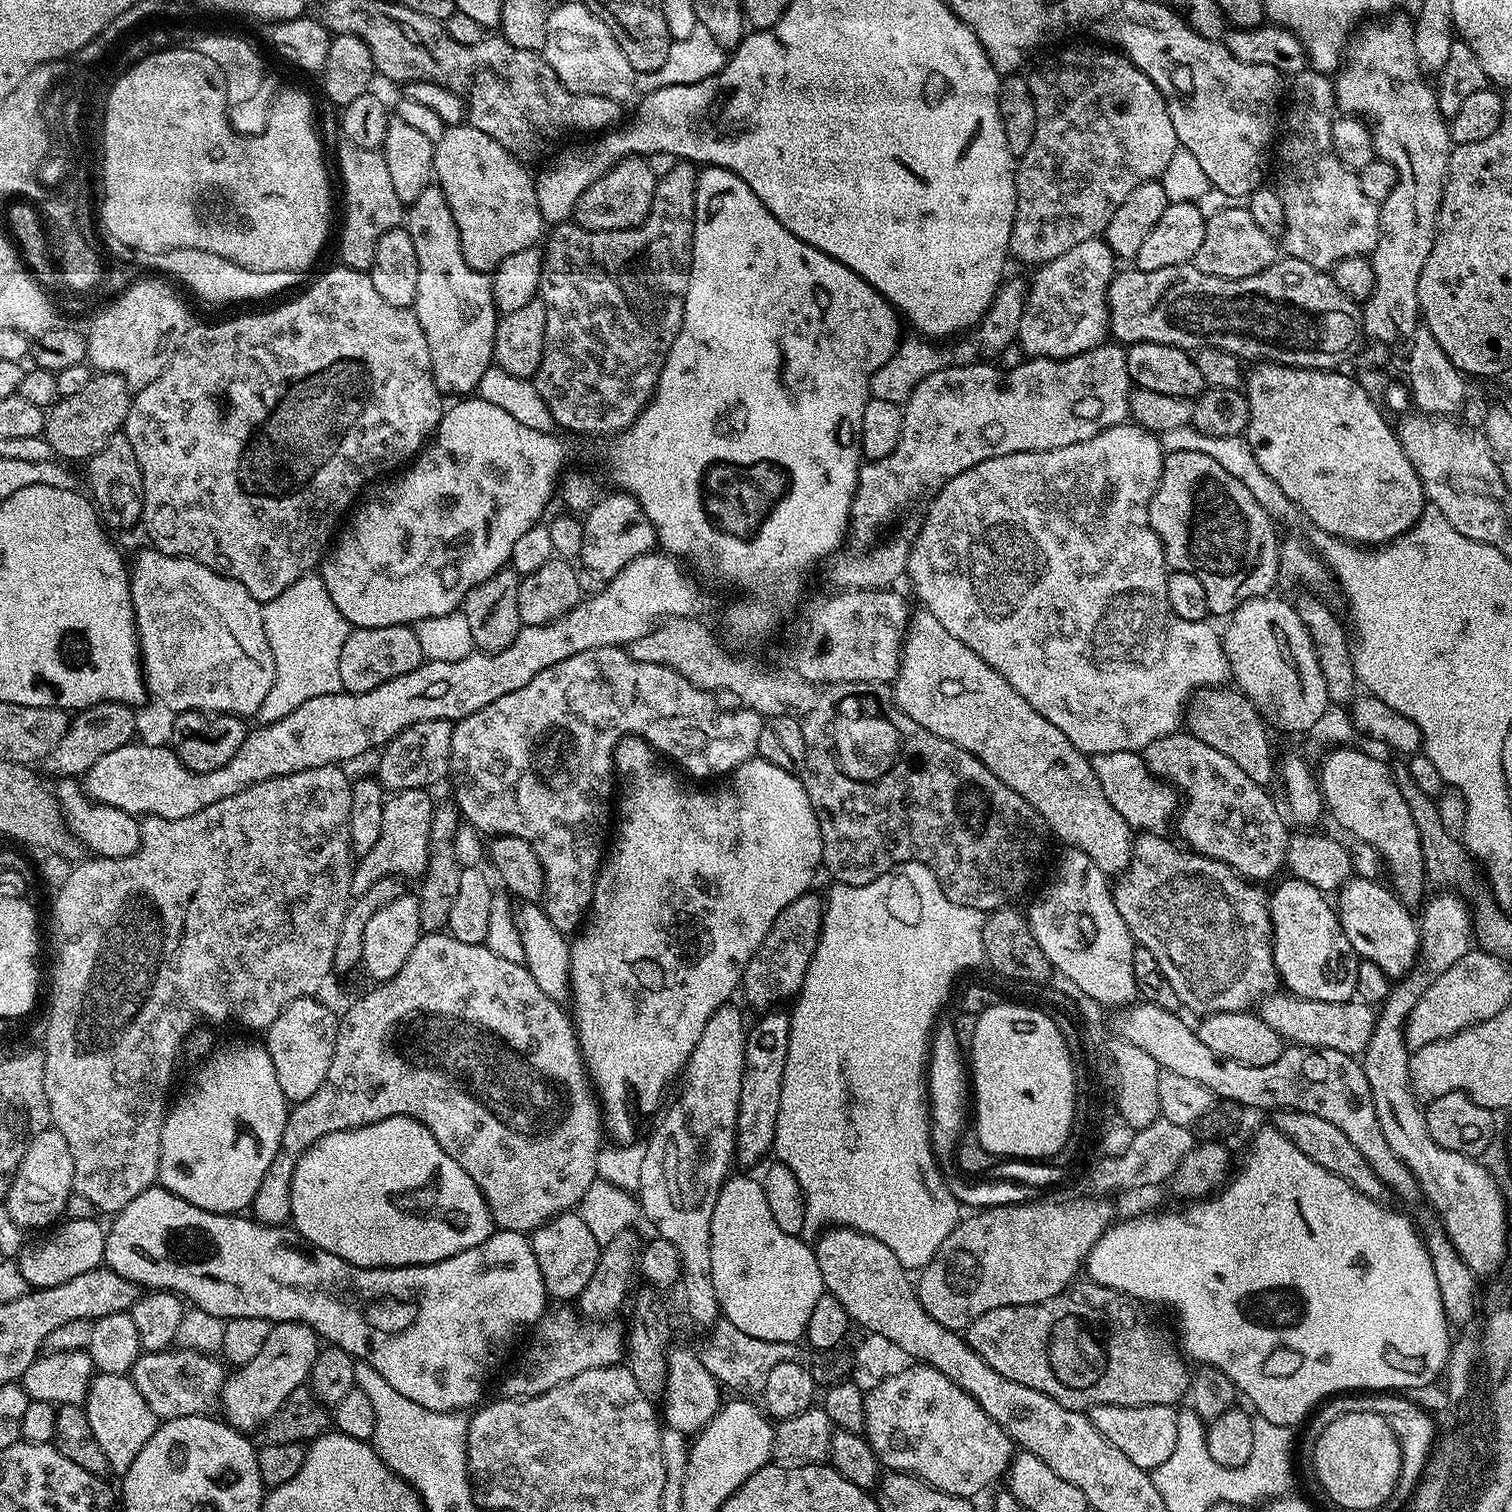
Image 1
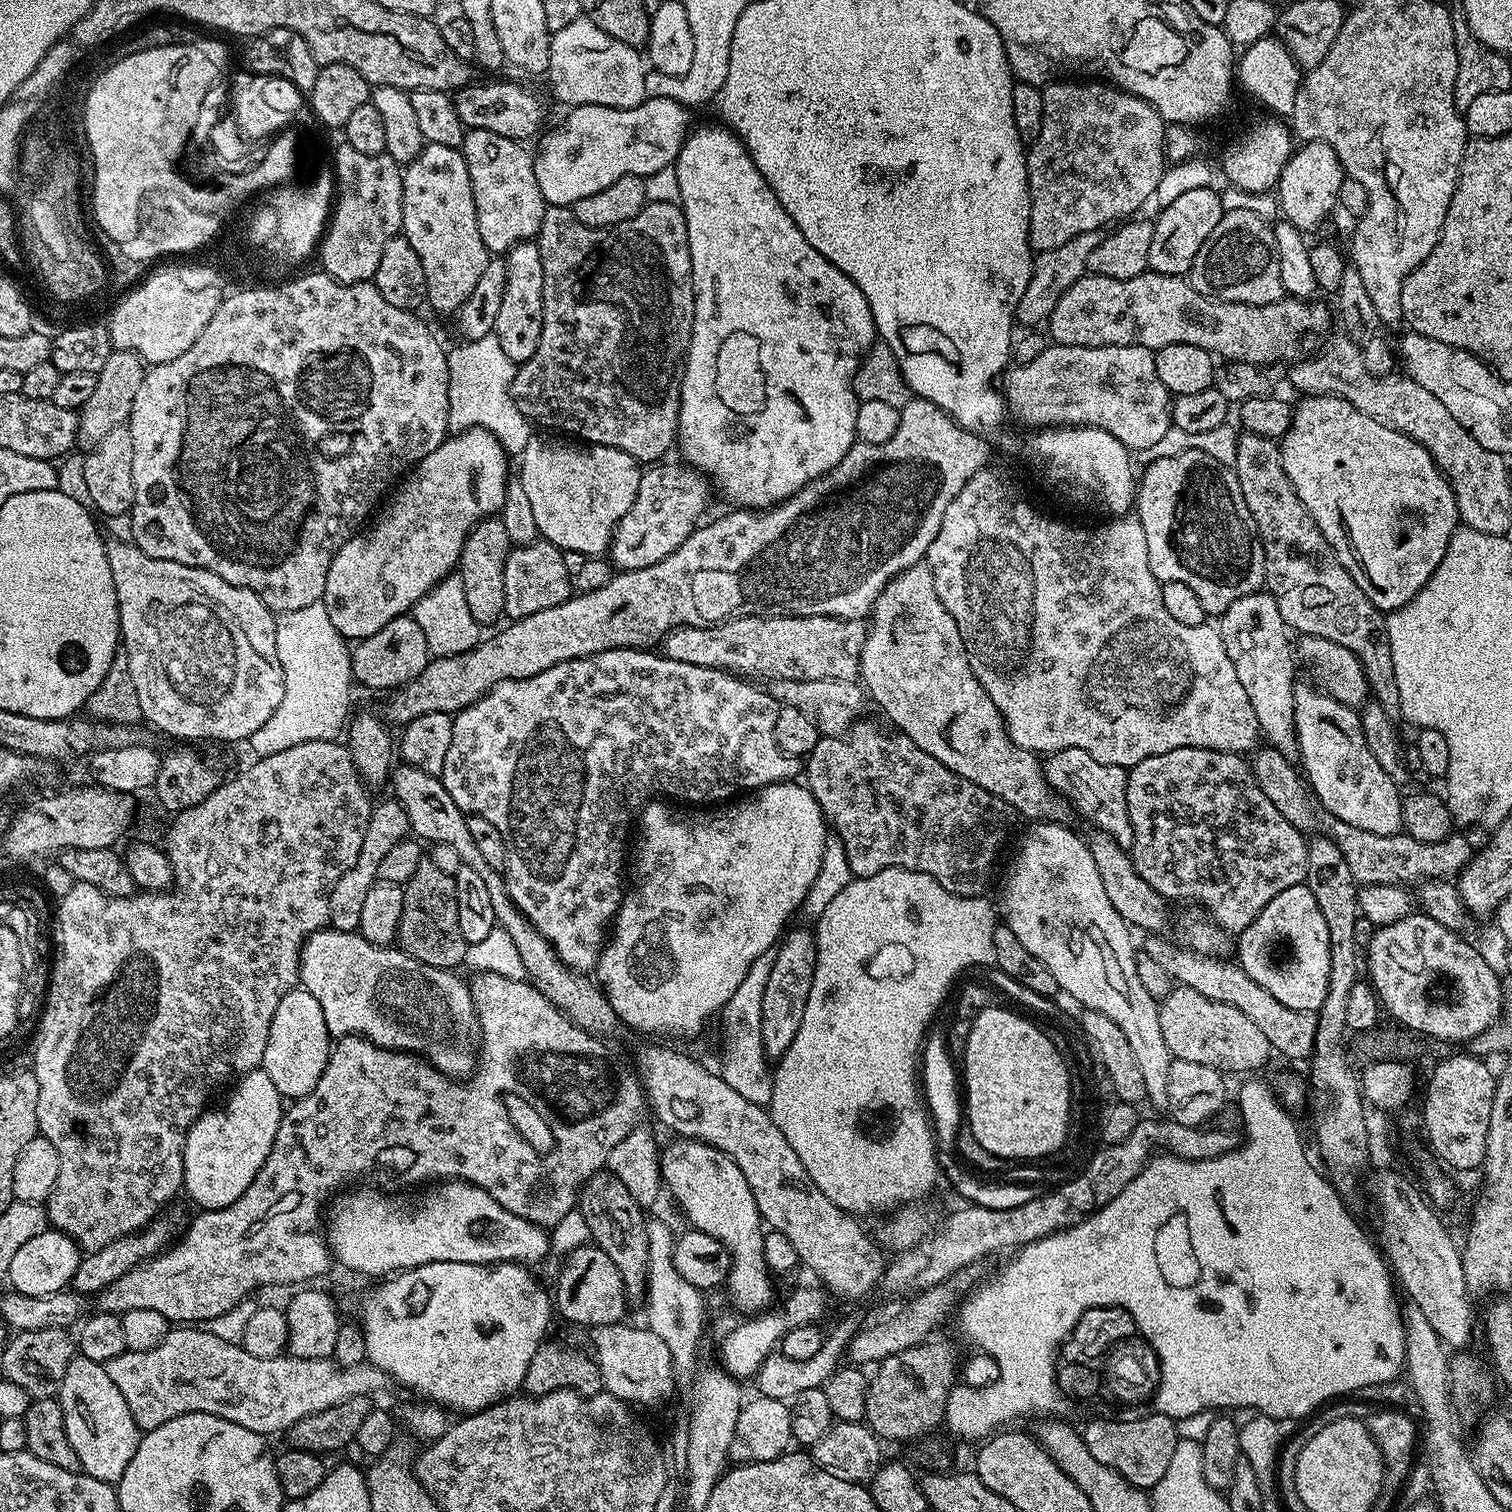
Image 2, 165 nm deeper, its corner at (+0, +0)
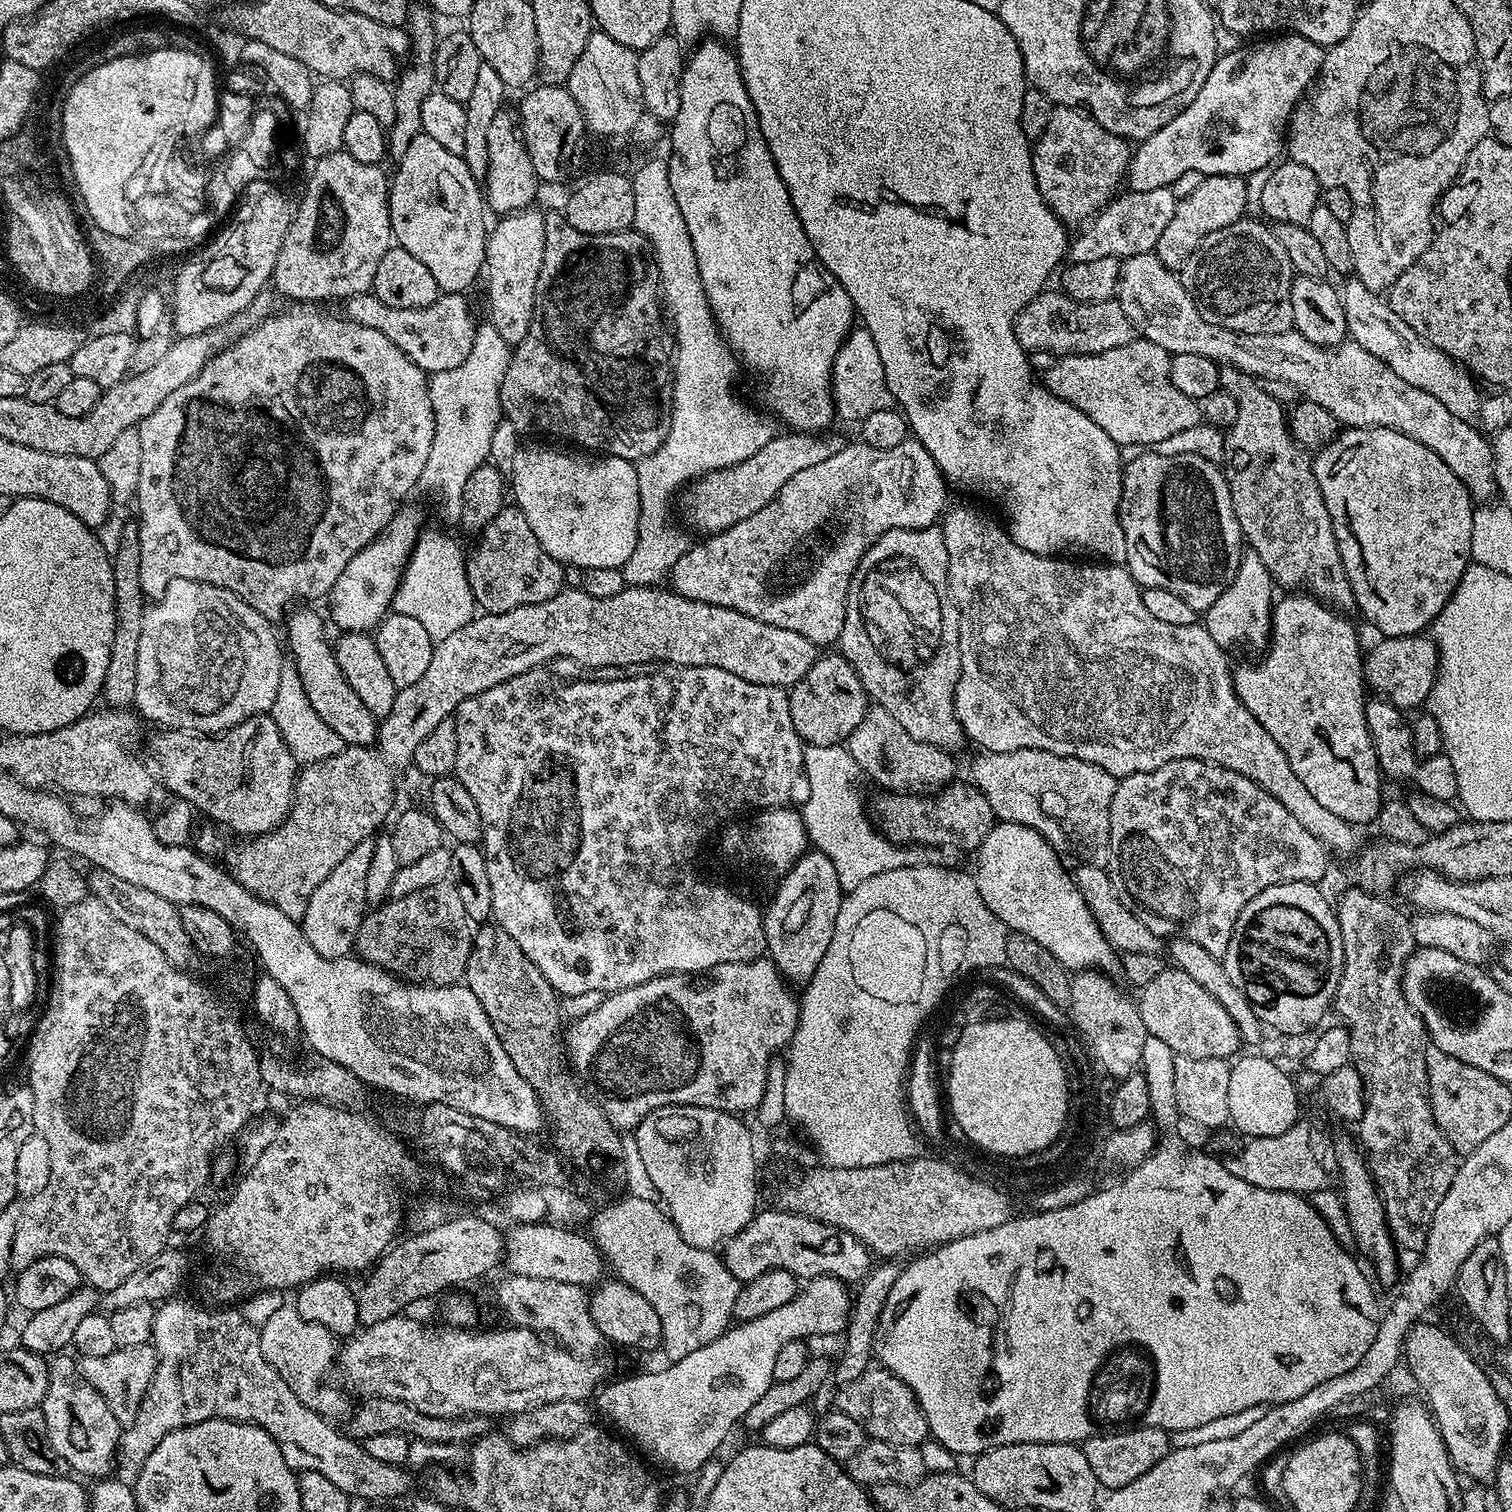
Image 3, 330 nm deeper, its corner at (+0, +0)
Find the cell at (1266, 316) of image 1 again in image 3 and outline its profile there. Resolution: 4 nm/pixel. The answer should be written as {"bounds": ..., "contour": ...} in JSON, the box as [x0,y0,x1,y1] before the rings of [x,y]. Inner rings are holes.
{"bounds":[1014,290,1137,357],"contour":[[[1045,290],[1033,298],[1016,315],[1014,334],[1027,353],[1050,350],[1056,357],[1102,354],[1102,350],[1114,350],[1137,339],[1130,318],[1122,310],[1120,301],[1113,298],[1102,302],[1080,304],[1071,300],[1065,292]]]}

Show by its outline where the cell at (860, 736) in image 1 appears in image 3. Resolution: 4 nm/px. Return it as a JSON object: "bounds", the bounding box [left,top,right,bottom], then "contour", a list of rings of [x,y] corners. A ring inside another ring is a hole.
{"bounds":[870,782,997,854],"contour":[[[953,782],[937,791],[933,800],[923,800],[920,794],[905,794],[900,790],[884,790],[873,804],[870,816],[881,835],[896,845],[924,845],[926,847],[956,846],[964,854],[979,848],[997,823],[990,802],[971,782]]]}

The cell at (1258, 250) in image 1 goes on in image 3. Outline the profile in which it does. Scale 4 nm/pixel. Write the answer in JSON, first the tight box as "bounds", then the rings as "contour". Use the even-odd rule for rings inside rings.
{"bounds":[1182,218,1294,334],"contour":[[[1245,218],[1234,222],[1234,226],[1225,226],[1223,230],[1214,230],[1190,254],[1190,262],[1182,270],[1184,288],[1192,295],[1202,318],[1214,322],[1214,326],[1226,326],[1231,332],[1242,334],[1282,334],[1293,331],[1294,310],[1290,306],[1290,286],[1293,270],[1286,250],[1282,250],[1278,238],[1274,238],[1272,228],[1267,223]]]}

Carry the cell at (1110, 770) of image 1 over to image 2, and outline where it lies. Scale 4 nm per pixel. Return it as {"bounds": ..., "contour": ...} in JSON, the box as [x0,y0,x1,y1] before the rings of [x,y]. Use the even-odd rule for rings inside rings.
{"bounds":[1043,748,1134,849],"contour":[[[1067,748],[1051,753],[1043,761],[1044,777],[1059,795],[1068,801],[1073,809],[1076,808],[1084,816],[1092,819],[1092,828],[1102,831],[1114,842],[1118,842],[1125,849],[1131,849],[1134,830],[1128,817],[1126,806],[1126,782],[1128,773],[1118,766],[1110,766],[1090,758],[1086,750]]]}

